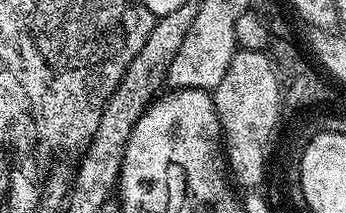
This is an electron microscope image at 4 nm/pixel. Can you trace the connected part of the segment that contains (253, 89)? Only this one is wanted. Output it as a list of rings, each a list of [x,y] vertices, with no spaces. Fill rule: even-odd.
[[[237,51],[236,57],[230,62],[230,70],[226,70],[226,78],[222,78],[222,82],[218,82],[214,89],[226,168],[231,179],[236,179],[244,190],[254,190],[257,180],[261,178],[263,144],[275,120],[276,85],[268,69],[268,59],[264,52]]]

